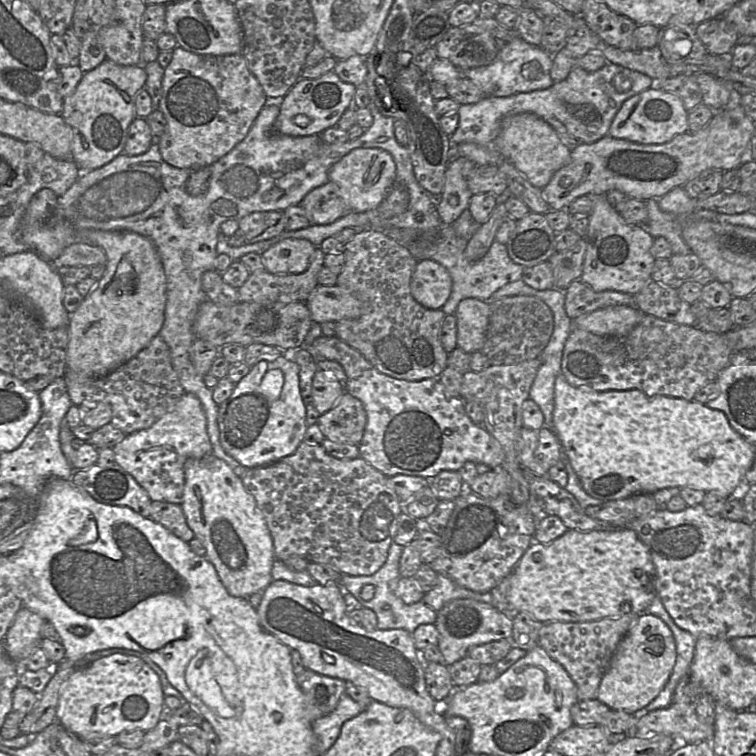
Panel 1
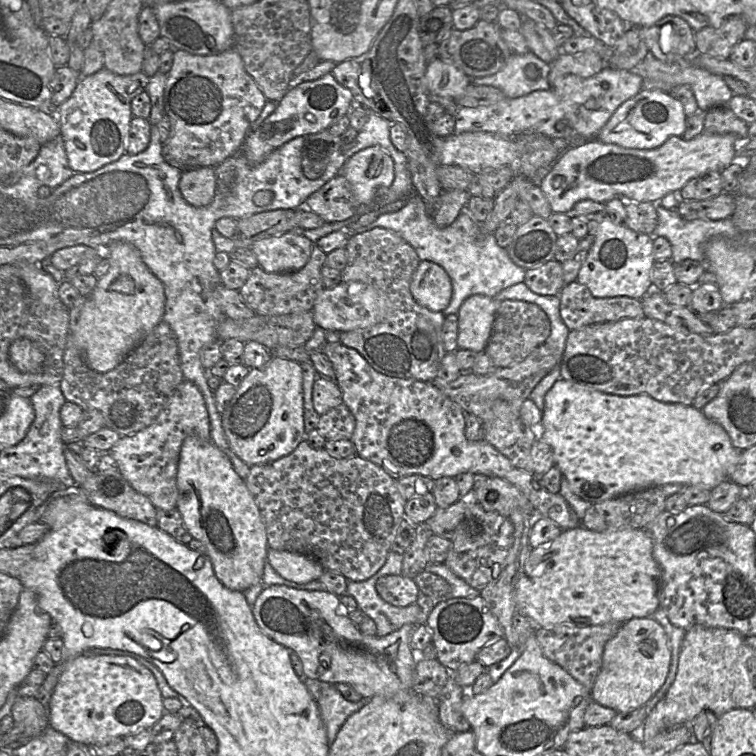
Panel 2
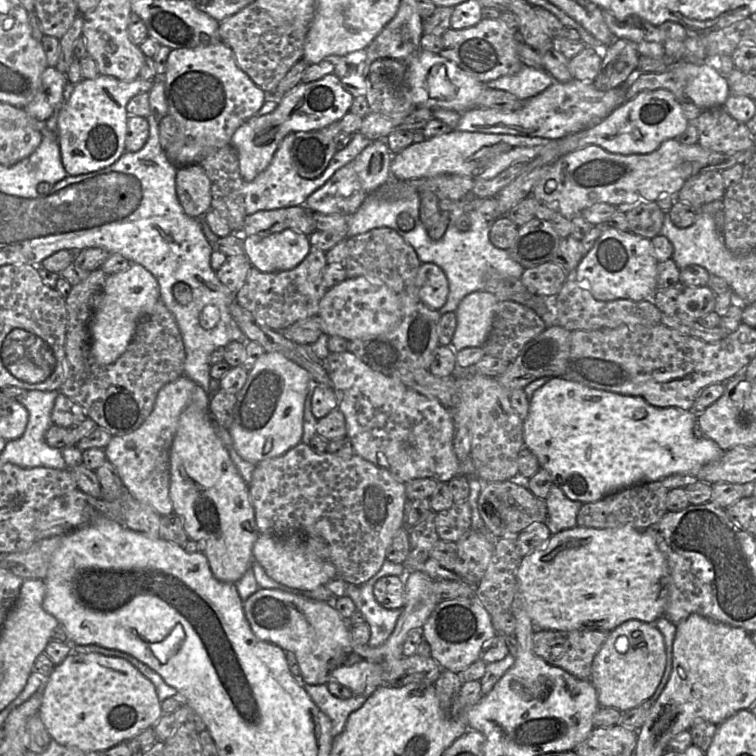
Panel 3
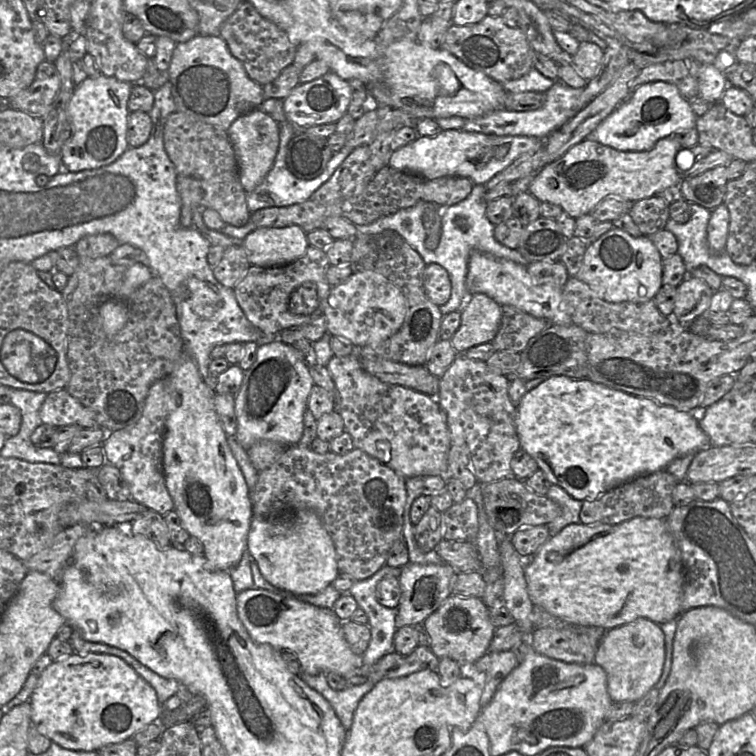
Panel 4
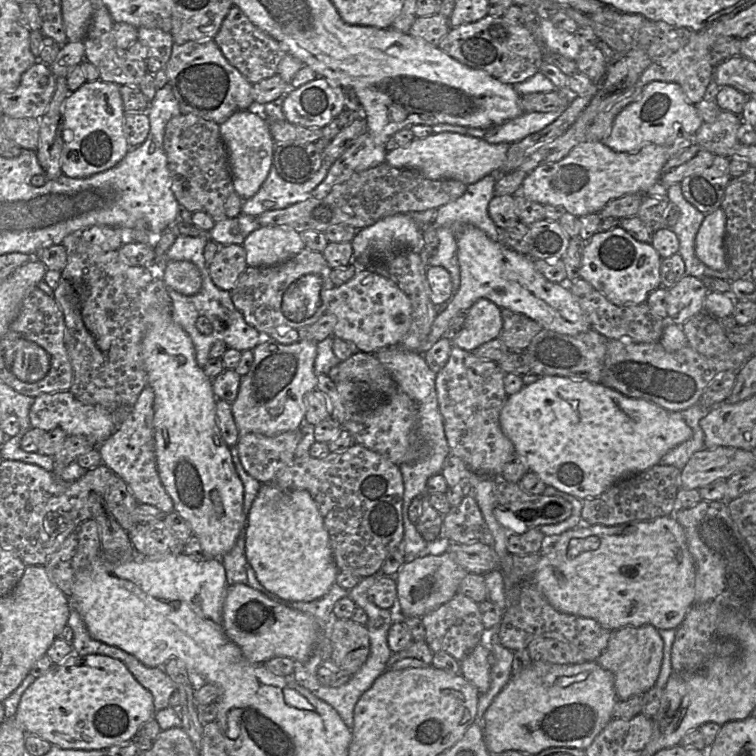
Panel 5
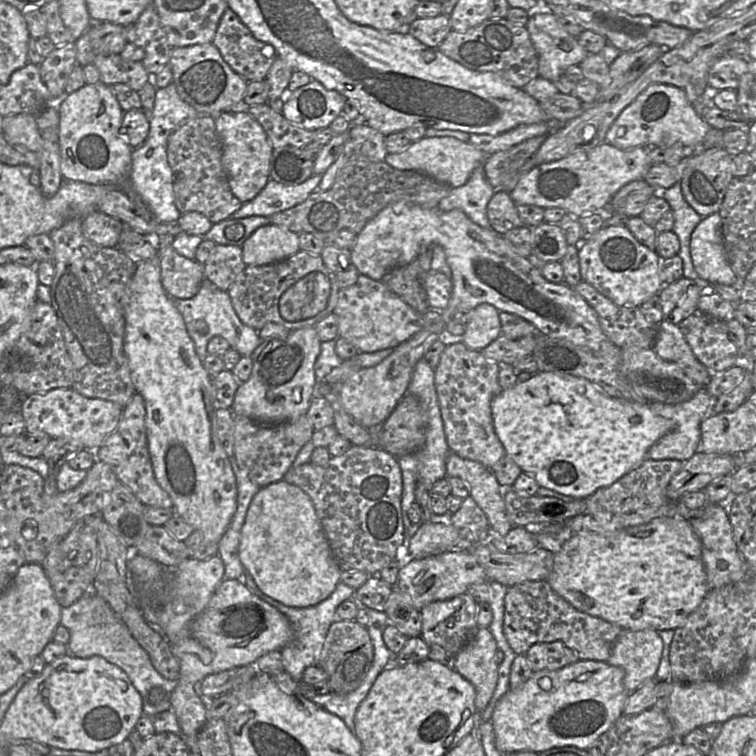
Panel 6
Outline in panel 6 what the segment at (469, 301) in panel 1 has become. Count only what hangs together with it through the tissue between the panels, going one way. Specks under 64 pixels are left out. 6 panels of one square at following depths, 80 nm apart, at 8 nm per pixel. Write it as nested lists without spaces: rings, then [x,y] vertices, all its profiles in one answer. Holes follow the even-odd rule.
[[[482,303],[470,311],[462,342],[473,350],[483,350],[501,334],[499,311],[489,303]]]

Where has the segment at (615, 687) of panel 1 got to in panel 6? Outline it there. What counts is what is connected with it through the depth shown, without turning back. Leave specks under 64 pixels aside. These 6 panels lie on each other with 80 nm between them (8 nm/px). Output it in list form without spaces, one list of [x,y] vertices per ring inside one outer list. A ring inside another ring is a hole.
[[[623,629],[607,662],[624,669],[624,686],[634,692],[645,681],[655,678],[662,658],[663,641],[654,629]]]

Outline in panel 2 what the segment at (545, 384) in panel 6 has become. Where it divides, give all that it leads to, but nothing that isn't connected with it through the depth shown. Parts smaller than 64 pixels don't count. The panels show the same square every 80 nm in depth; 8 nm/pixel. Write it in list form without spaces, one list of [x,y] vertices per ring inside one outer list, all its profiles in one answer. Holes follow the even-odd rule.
[[[563,378],[556,380],[545,395],[545,406],[542,410],[541,425],[543,427],[541,439],[551,447],[554,465],[559,468],[562,476],[567,479],[570,490],[592,504],[629,492],[650,487],[660,487],[669,483],[680,483],[684,486],[697,485],[712,490],[723,481],[729,479],[739,461],[740,455],[740,450],[733,446],[731,438],[723,426],[706,418],[702,410],[694,408],[693,405],[686,406],[680,403],[664,403],[647,394],[620,396],[604,393],[589,387],[574,384]]]

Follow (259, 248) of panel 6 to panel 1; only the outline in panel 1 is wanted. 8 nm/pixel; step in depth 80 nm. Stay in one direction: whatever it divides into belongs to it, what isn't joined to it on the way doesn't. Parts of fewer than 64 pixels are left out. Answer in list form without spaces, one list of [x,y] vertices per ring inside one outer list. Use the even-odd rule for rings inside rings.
[[[285,238],[261,254],[262,262],[273,274],[299,274],[308,268],[316,248],[304,238]]]

